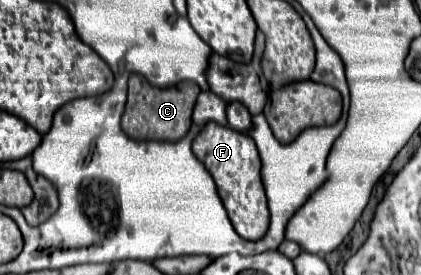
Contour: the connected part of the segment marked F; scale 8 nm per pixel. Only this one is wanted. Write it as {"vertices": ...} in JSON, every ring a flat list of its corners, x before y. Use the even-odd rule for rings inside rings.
{"vertices":[[208,122,194,138,192,152,212,174,234,230,246,240,262,238,268,230,270,214,268,214,266,194,260,180,260,156,254,140,244,132,234,132,230,126]]}

